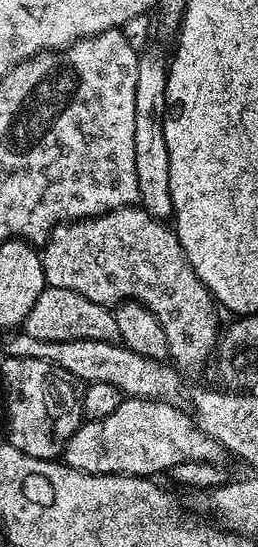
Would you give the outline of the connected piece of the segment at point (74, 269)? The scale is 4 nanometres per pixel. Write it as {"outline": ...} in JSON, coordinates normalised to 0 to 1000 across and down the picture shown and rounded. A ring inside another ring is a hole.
{"outline":[[[547,378],[453,382],[384,397],[333,397],[318,404],[256,404],[225,411],[159,450],[155,468],[171,488],[171,510],[202,528],[275,528],[357,554],[415,561],[453,561],[477,550],[535,550],[636,598],[651,612],[655,658],[678,675],[709,686],[767,682],[798,658],[845,636],[853,594],[837,552],[814,534],[783,523],[783,512],[752,499],[752,490],[721,479],[721,461],[686,426],[640,404],[612,404]]]}

